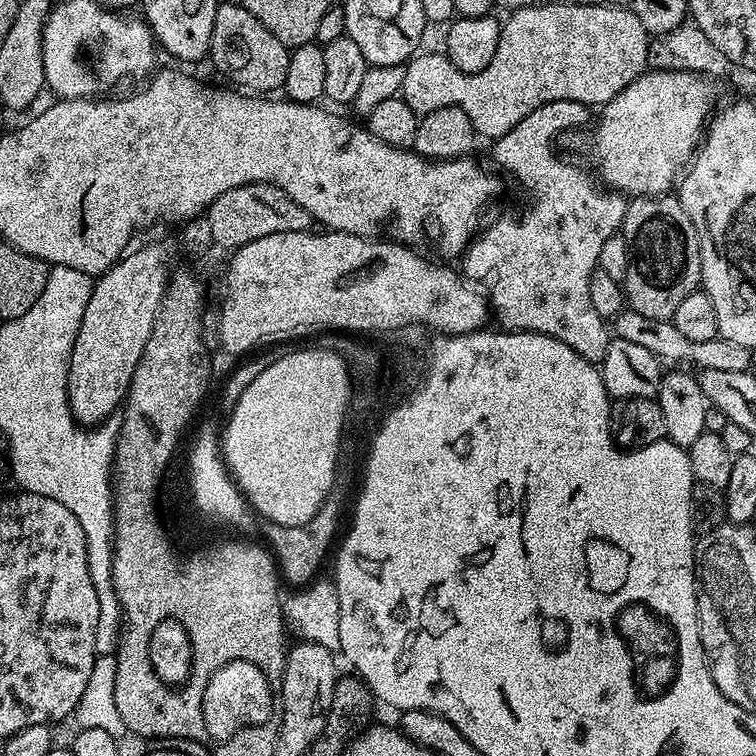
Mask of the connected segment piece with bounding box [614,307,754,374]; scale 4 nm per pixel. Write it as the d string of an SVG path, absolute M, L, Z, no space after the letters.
M625 307L624 311L617 314L614 321L614 332L617 337L626 342L634 342L650 354L654 354L661 362L670 363L672 366L680 366L683 360L689 360L692 364L700 364L701 369L727 370L734 374L742 374L749 371L753 366L753 349L746 346L738 346L738 342L730 342L717 334L710 338L710 342L690 342L690 338L685 338L674 326L671 320L659 320L658 318L646 318L646 314L638 314L634 309Z

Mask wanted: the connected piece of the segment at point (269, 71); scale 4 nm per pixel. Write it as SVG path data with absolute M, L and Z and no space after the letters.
M239 2L232 4L217 3L216 13L214 14L214 30L210 34L210 46L208 56L212 64L231 82L237 89L247 90L252 94L276 94L283 89L286 82L286 70L290 66L288 57L290 49L250 10L246 10Z

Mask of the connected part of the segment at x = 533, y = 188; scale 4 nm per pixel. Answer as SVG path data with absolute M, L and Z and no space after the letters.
M569 100L546 102L546 106L530 110L530 114L526 114L526 118L522 118L514 130L502 134L491 145L491 163L501 173L509 172L524 187L528 205L521 210L520 216L500 216L489 228L484 226L477 231L472 243L462 253L462 272L467 279L482 286L494 313L494 320L500 323L497 325L501 329L537 332L558 338L558 342L566 342L566 346L570 346L570 350L582 358L599 365L606 358L610 328L590 302L590 274L600 263L606 238L621 231L628 200L621 193L601 186L597 177L591 171L588 173L582 165L572 160L563 160L556 153L556 139L571 128L582 127L588 120L588 112L590 108L587 104Z

